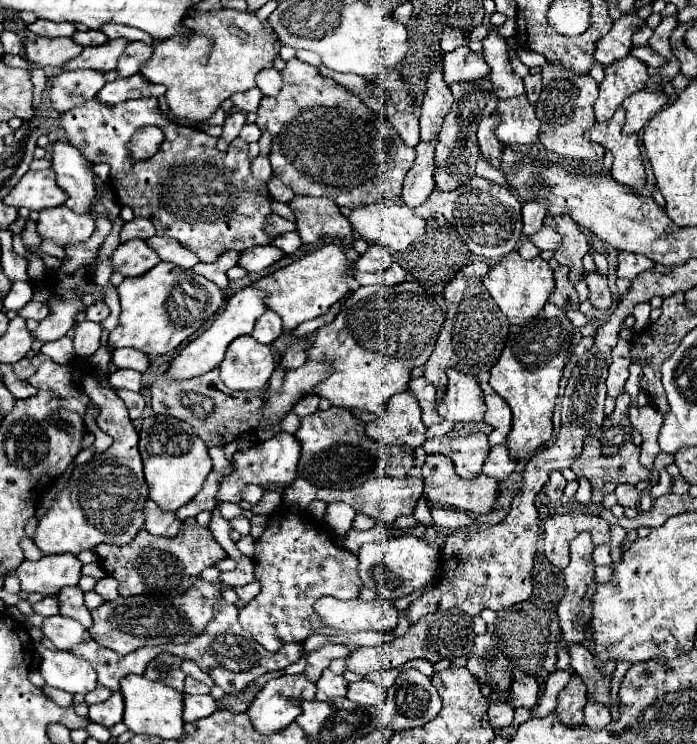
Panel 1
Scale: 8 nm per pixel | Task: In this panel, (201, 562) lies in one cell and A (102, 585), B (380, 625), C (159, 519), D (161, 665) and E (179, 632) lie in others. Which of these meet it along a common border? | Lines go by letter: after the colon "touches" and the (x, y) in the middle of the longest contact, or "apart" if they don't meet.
A: touches (116, 582)
B: apart
C: touches (162, 535)
D: apart
E: touches (161, 593)

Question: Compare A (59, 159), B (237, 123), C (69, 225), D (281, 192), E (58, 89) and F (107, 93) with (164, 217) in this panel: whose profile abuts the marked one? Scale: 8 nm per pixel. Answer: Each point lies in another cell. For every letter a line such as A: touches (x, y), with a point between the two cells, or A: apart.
A: touches (81, 150)
B: touches (228, 145)
C: apart
D: touches (268, 191)
E: touches (78, 105)
F: touches (124, 100)

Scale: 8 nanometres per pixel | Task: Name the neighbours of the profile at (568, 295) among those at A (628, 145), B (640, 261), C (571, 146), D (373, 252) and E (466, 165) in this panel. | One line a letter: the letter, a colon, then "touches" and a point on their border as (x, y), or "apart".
A: apart
B: apart
C: apart
D: apart
E: apart

